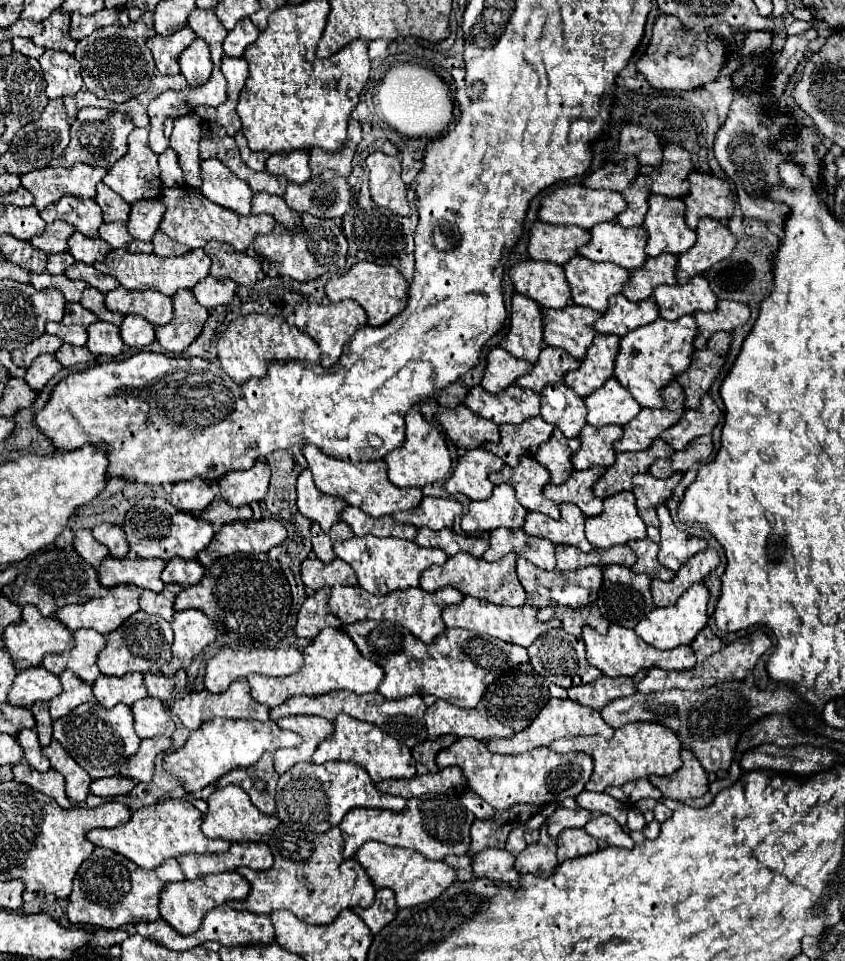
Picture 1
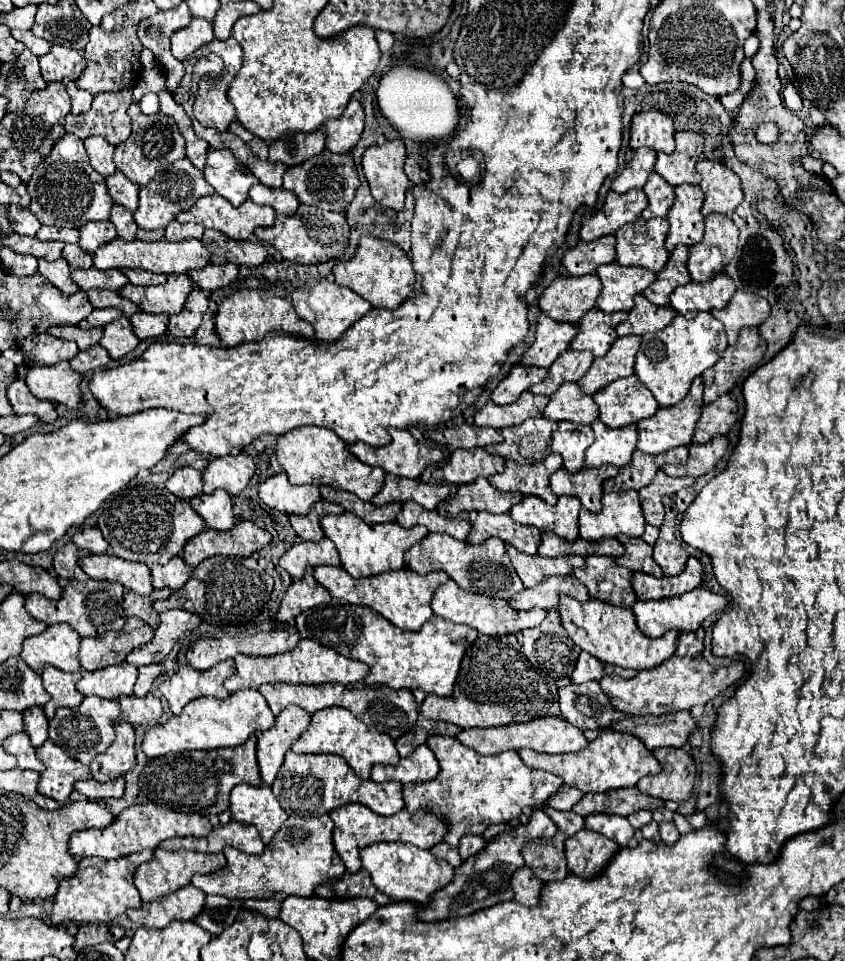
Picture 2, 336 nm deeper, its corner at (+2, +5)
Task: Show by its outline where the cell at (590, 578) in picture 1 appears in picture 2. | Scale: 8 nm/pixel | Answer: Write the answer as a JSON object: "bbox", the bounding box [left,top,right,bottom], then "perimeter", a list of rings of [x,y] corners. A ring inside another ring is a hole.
{"bbox":[507,545,585,587],"perimeter":[[[507,545],[507,553],[525,587],[535,587],[539,581],[551,575],[571,575],[573,569],[585,565],[585,559],[579,555],[543,559],[539,555],[523,555],[511,545]]]}

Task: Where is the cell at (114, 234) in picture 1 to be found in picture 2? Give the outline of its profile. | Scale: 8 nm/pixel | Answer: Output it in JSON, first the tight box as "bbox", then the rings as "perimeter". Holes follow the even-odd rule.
{"bbox":[111,205,137,241],"perimeter":[[[113,205],[111,209],[111,223],[117,229],[117,237],[125,239],[125,241],[133,241],[135,233],[137,233],[137,225],[133,221],[133,213],[123,209],[121,205]]]}

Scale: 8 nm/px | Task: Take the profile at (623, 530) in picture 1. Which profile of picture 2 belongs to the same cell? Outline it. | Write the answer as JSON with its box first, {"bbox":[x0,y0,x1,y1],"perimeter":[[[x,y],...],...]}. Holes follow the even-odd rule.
{"bbox":[579,491,645,541],"perimeter":[[[637,491],[603,493],[603,509],[591,513],[581,509],[579,533],[587,541],[599,541],[605,537],[641,537],[645,529],[645,519],[639,505]]]}

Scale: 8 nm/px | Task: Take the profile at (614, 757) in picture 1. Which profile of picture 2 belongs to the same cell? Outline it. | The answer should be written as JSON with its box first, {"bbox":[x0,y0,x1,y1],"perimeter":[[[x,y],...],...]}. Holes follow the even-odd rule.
{"bbox":[519,729,661,793],"perimeter":[[[603,729],[599,737],[587,745],[587,749],[577,753],[547,755],[547,753],[537,753],[533,749],[521,749],[519,755],[527,767],[555,773],[563,779],[563,783],[577,787],[583,793],[601,793],[601,791],[619,789],[619,787],[633,787],[637,785],[641,777],[655,775],[661,769],[659,761],[655,759],[651,751],[645,749],[643,741],[639,741],[631,733],[621,733],[611,729]]]}

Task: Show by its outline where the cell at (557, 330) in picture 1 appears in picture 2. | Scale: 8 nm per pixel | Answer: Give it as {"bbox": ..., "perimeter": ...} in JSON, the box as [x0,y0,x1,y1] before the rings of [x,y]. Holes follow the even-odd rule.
{"bbox":[571,307,628,357],"perimeter":[[[597,307],[589,309],[577,323],[579,331],[577,331],[575,339],[571,341],[571,349],[573,351],[589,349],[595,357],[603,357],[617,337],[615,325],[627,317],[628,312],[625,311],[603,313]]]}

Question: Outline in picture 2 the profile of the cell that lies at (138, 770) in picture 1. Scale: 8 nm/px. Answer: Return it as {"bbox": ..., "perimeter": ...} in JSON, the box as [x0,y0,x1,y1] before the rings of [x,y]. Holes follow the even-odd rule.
{"bbox":[89,723,137,783],"perimeter":[[[117,723],[115,731],[117,731],[117,739],[111,745],[111,749],[107,749],[107,753],[95,757],[95,761],[91,761],[91,765],[89,765],[95,781],[105,783],[109,779],[121,777],[137,765],[135,727],[127,725],[127,723]]]}

